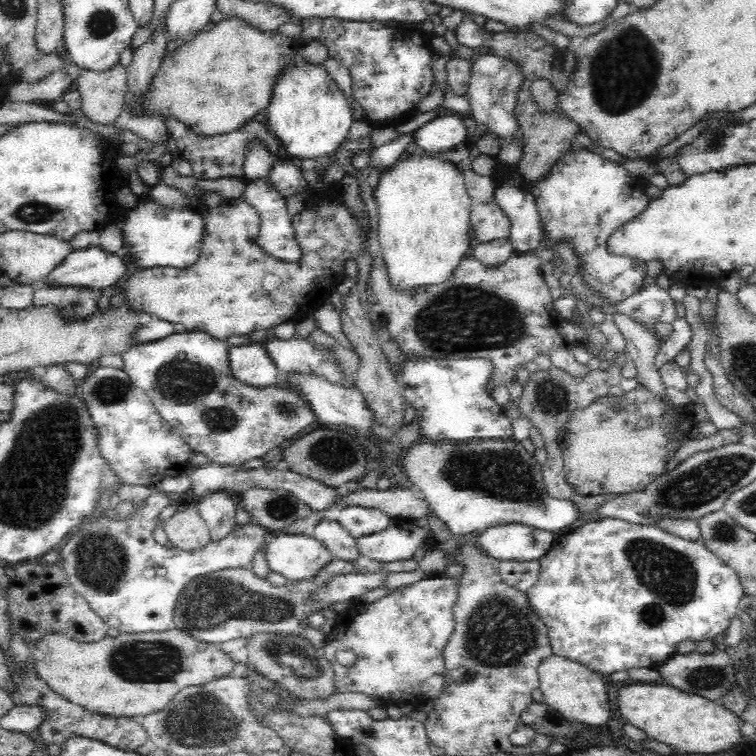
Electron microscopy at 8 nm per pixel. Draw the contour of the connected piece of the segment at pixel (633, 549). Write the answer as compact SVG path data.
M604 518L586 520L578 524L573 530L559 534L554 545L549 552L539 561L540 577L538 582L526 593L529 594L530 605L542 617L542 621L550 628L550 641L552 642L552 654L558 655L576 662L581 662L590 670L599 672L606 678L612 672L628 670L646 666L646 668L656 669L657 666L676 653L676 646L681 642L714 641L720 634L726 634L730 626L730 621L738 612L738 603L745 595L739 577L728 566L724 565L711 550L697 541L688 541L666 530L653 526L641 526L623 522L618 518Z

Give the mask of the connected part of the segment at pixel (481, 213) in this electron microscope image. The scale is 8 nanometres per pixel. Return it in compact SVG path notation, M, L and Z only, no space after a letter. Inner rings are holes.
M471 168L460 170L465 178L466 190L471 200L469 228L476 242L486 243L507 238L511 222L504 211L495 203L496 181L492 177L480 176Z

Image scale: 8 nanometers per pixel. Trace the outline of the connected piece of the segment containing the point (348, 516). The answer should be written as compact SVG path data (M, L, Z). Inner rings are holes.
M357 505L340 510L335 513L333 519L354 539L380 533L394 520L380 510Z

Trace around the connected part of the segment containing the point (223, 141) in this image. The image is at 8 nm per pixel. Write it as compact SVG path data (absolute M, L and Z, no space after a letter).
M168 118L165 127L170 135L170 139L176 141L179 149L179 156L185 158L191 164L193 175L199 179L218 180L218 178L238 178L244 179L244 158L246 158L245 142L252 137L256 137L267 144L271 152L278 152L282 149L279 138L274 135L268 125L254 119L247 120L242 124L242 128L226 134L203 137L194 134L191 130L186 130L185 126L178 124L177 120Z

